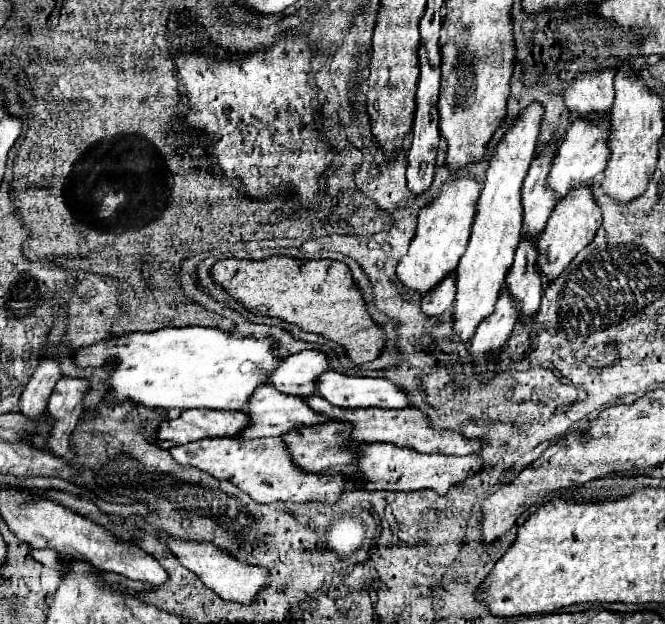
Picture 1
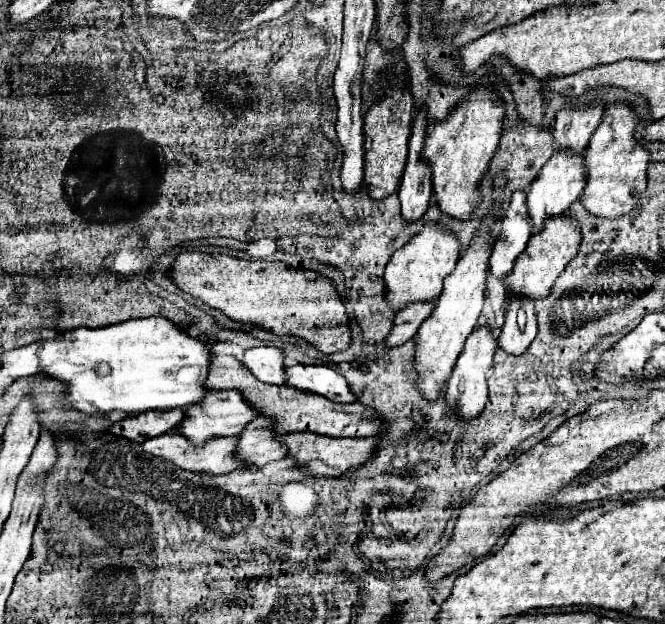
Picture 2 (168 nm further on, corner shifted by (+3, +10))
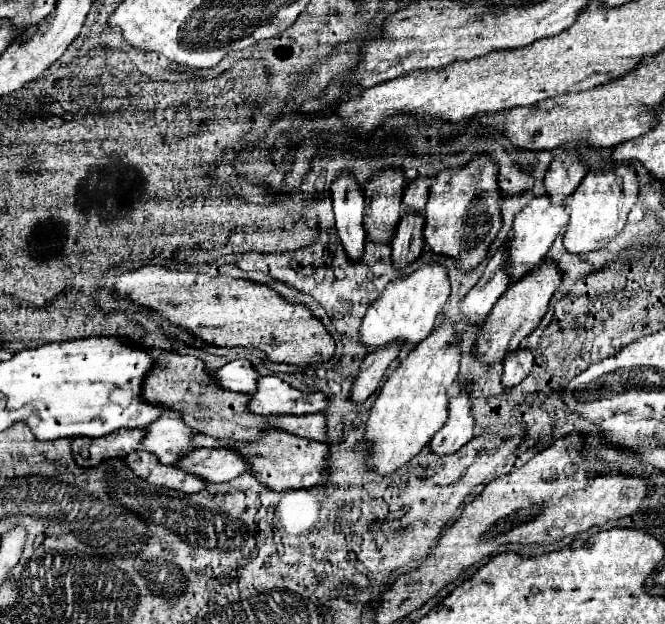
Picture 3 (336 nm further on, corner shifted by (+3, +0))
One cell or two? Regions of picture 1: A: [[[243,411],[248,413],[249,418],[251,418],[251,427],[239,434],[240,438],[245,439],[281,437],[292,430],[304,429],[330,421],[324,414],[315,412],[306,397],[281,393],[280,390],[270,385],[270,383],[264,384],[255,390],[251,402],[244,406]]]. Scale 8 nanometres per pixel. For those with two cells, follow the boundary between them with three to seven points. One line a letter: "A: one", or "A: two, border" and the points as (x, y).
A: one

